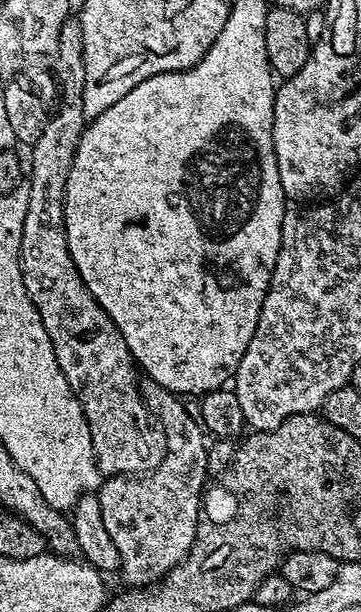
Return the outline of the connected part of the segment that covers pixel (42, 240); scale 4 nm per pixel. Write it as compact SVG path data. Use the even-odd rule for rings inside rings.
M71 18L60 26L60 42L52 57L54 76L58 79L58 92L62 95L62 105L53 109L52 115L44 126L44 134L29 149L28 160L28 210L24 214L24 226L20 238L20 270L24 278L24 290L28 290L28 298L32 298L32 306L40 314L44 322L44 330L48 330L48 338L52 342L52 350L56 350L56 362L68 378L68 386L76 394L80 406L84 410L84 418L88 422L88 430L92 434L92 450L98 463L98 469L106 478L141 478L156 470L166 453L166 439L162 429L158 427L146 403L142 401L142 390L139 384L140 376L130 355L128 346L116 330L112 318L92 298L88 286L80 278L76 266L72 262L72 254L68 250L66 223L64 222L64 198L68 174L72 170L72 158L78 149L82 130L88 121L84 114L84 40L81 23Z

